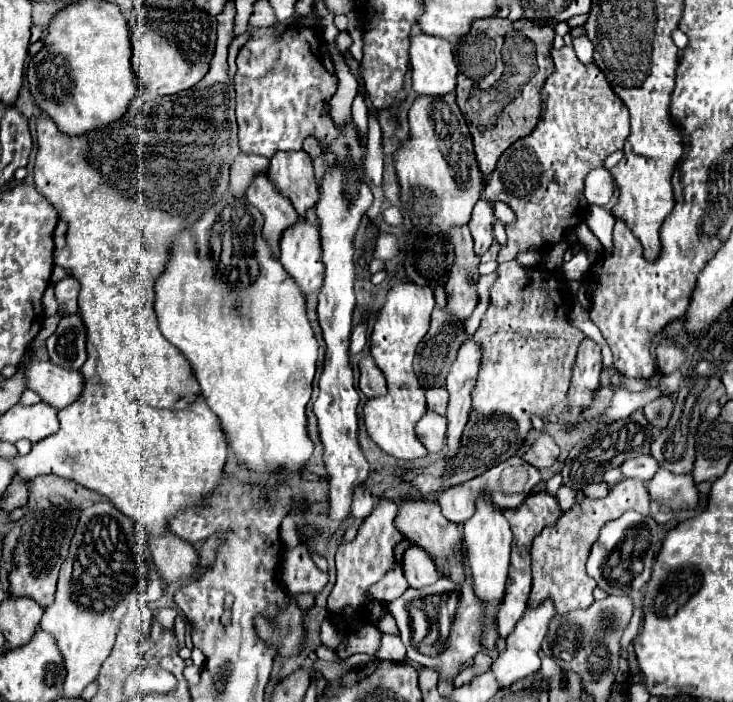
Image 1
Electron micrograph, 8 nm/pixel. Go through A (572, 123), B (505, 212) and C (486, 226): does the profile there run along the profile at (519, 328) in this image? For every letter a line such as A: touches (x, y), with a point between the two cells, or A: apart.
A: touches (507, 261)
B: apart
C: apart

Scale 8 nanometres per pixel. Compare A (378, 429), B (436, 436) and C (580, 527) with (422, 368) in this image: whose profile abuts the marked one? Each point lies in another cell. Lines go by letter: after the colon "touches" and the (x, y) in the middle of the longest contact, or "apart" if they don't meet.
A: touches (416, 350)
B: apart
C: apart

